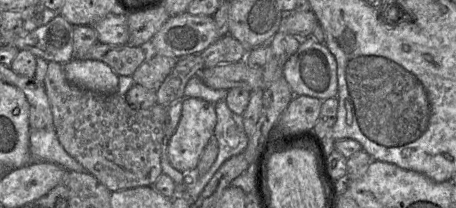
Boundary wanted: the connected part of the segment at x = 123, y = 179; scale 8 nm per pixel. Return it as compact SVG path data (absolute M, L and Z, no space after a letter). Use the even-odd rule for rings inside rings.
M48 62L44 87L64 150L111 192L153 186L162 174L161 148L168 107L155 104L149 109L136 109L123 96L82 88L67 80L63 65Z

